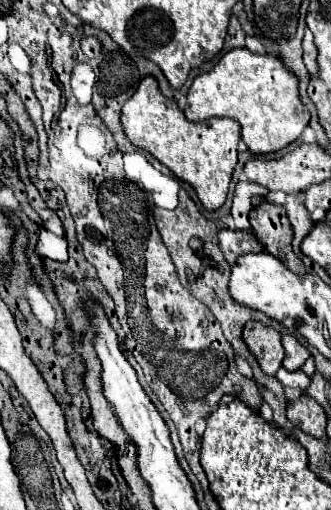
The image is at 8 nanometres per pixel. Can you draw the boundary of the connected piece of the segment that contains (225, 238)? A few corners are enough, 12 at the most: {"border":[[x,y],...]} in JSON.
{"border":[[219,232],[219,248],[233,266],[239,256],[261,252],[253,232]]}

